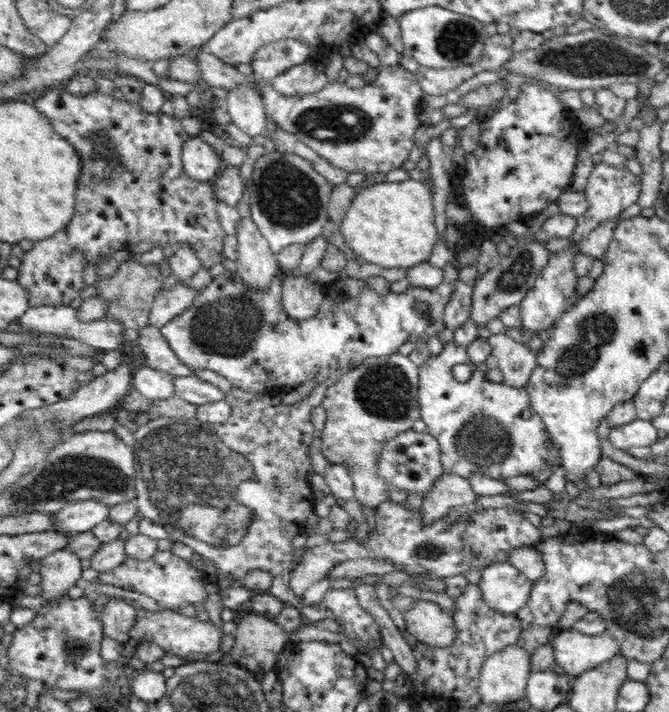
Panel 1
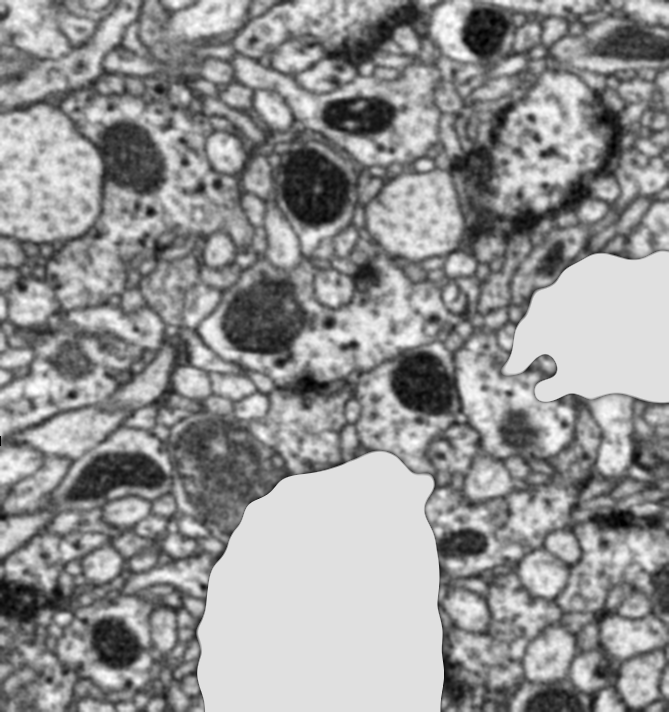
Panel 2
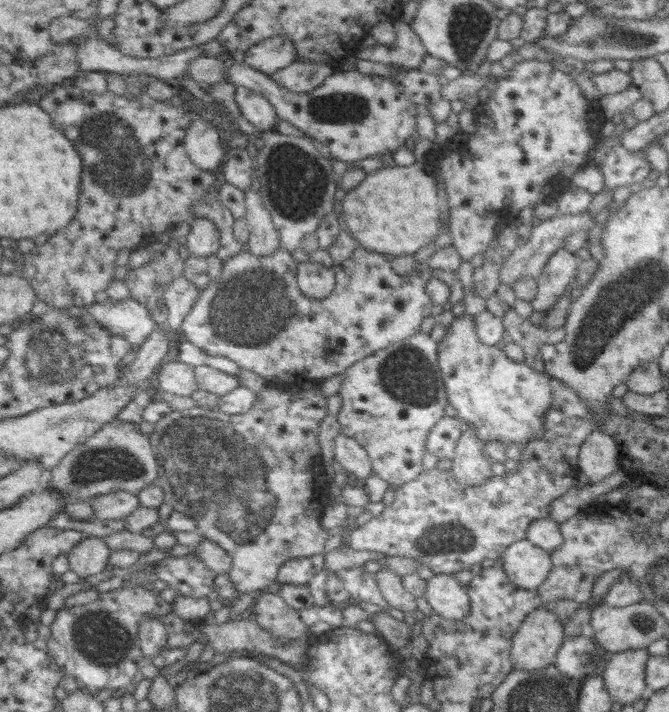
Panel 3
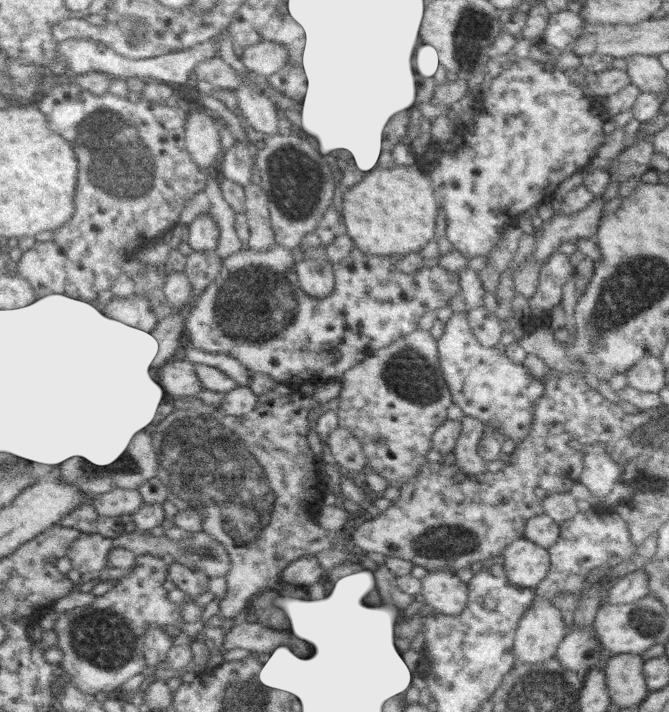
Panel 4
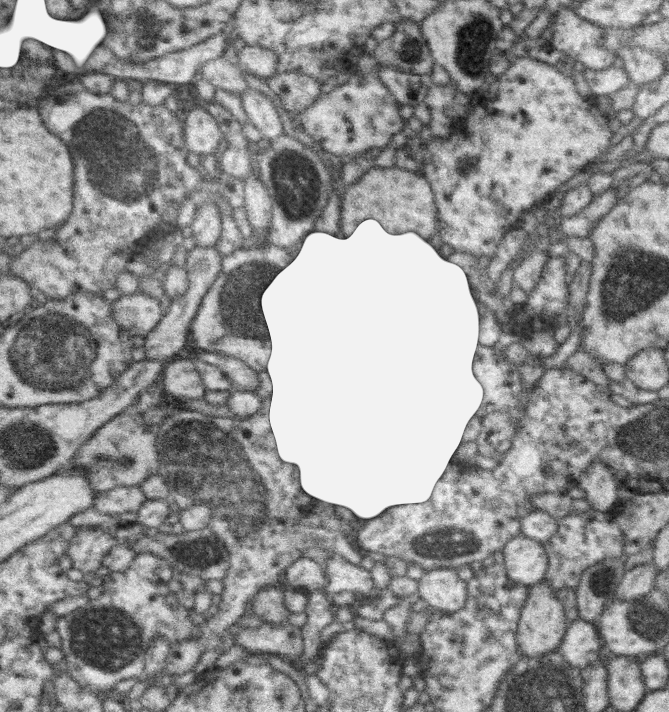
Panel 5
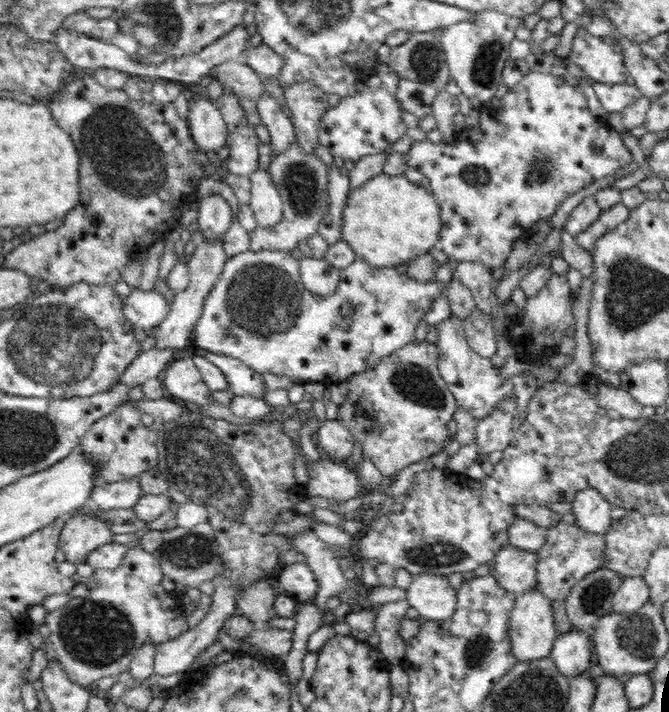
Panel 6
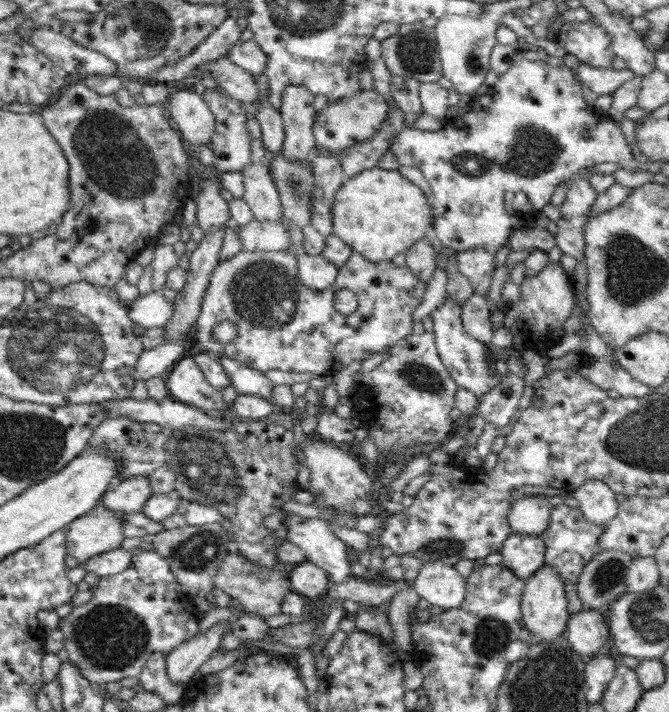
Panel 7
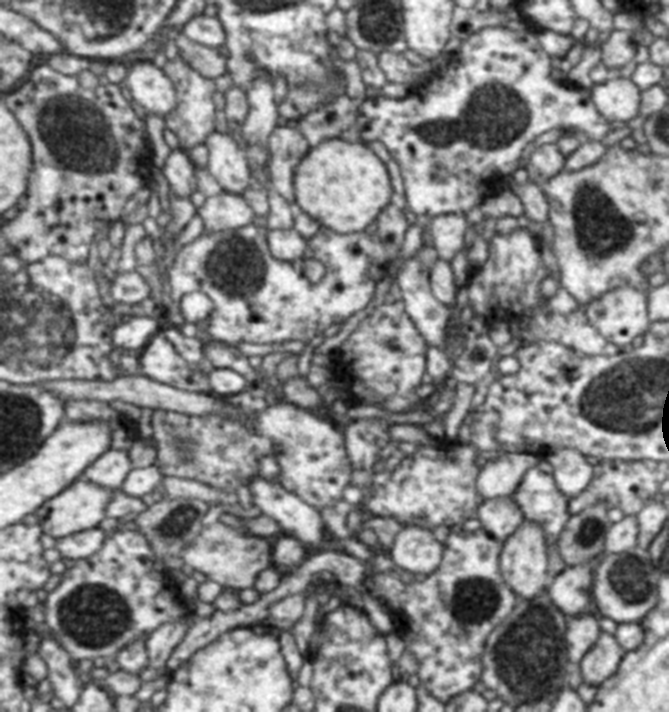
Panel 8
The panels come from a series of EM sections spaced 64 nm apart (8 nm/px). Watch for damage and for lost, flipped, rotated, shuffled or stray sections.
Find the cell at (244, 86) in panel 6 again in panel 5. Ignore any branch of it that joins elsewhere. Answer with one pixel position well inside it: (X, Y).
(224, 76)

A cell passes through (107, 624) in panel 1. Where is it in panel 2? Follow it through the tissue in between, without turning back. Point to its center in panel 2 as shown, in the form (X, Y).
(164, 621)

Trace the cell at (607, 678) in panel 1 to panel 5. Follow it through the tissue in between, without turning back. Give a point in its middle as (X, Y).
(625, 687)

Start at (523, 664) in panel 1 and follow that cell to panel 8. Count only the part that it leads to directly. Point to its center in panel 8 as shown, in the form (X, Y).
(524, 558)

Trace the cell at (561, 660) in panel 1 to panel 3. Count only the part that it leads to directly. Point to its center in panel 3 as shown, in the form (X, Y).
(616, 629)

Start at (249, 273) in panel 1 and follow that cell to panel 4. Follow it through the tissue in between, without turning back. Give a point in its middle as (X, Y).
(262, 238)

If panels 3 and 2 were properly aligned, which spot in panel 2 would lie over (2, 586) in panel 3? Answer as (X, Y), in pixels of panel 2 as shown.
(17, 588)

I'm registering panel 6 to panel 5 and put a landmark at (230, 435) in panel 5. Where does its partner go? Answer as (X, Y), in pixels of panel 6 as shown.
(227, 436)

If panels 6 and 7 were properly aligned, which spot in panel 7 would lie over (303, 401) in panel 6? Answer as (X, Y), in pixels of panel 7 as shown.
(305, 397)

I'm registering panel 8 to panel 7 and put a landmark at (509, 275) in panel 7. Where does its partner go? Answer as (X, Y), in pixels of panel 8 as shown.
(477, 241)

